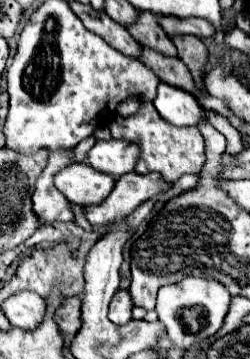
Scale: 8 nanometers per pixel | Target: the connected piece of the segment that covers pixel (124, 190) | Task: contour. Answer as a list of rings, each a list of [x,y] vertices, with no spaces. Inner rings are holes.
[[[158,173],[122,175],[118,177],[114,191],[108,195],[106,201],[86,207],[86,219],[92,225],[108,225],[112,221],[120,221],[128,217],[146,199],[152,199],[168,189],[170,185],[164,183]]]

